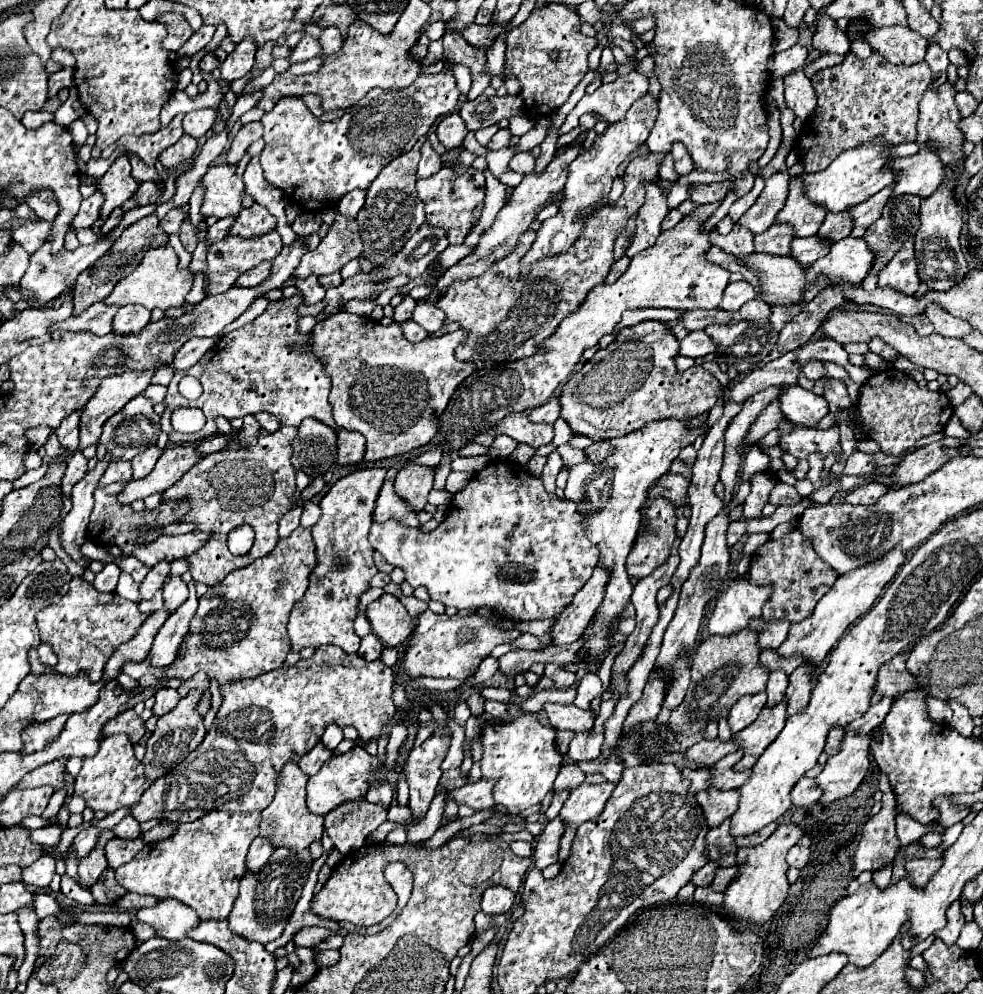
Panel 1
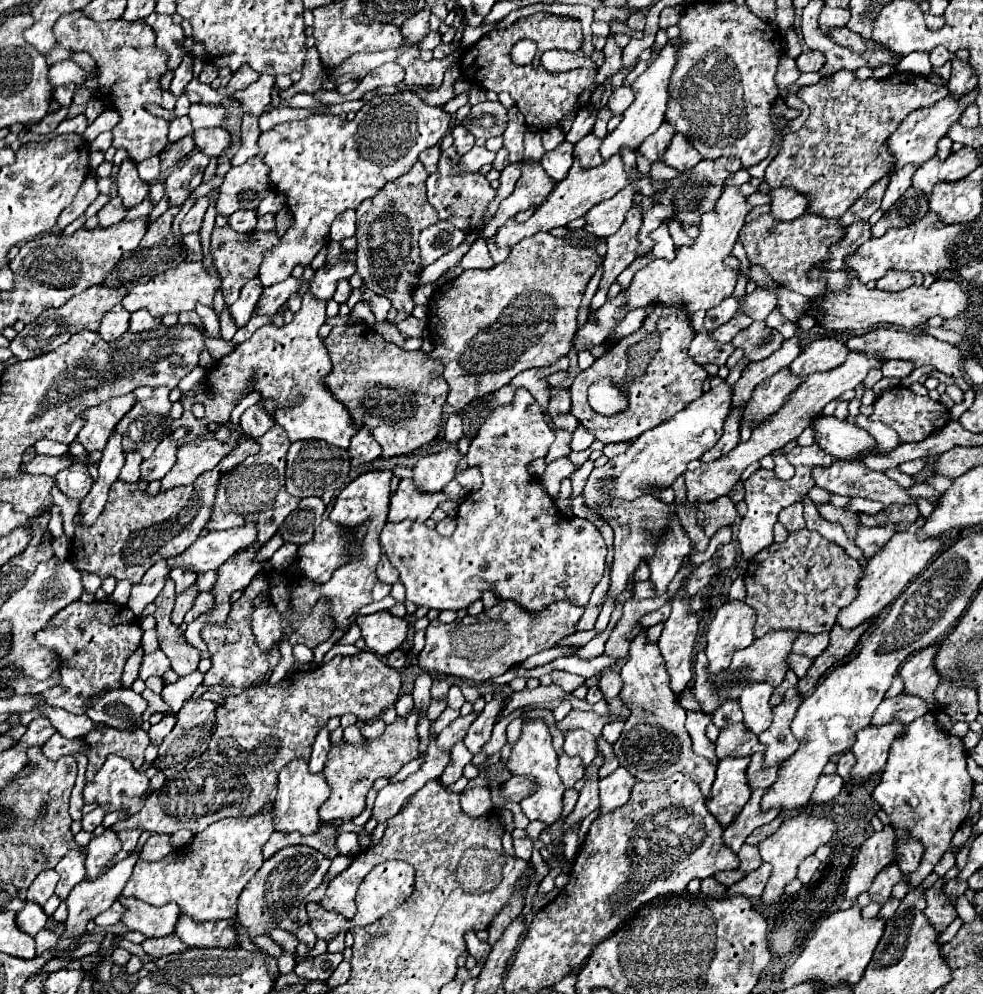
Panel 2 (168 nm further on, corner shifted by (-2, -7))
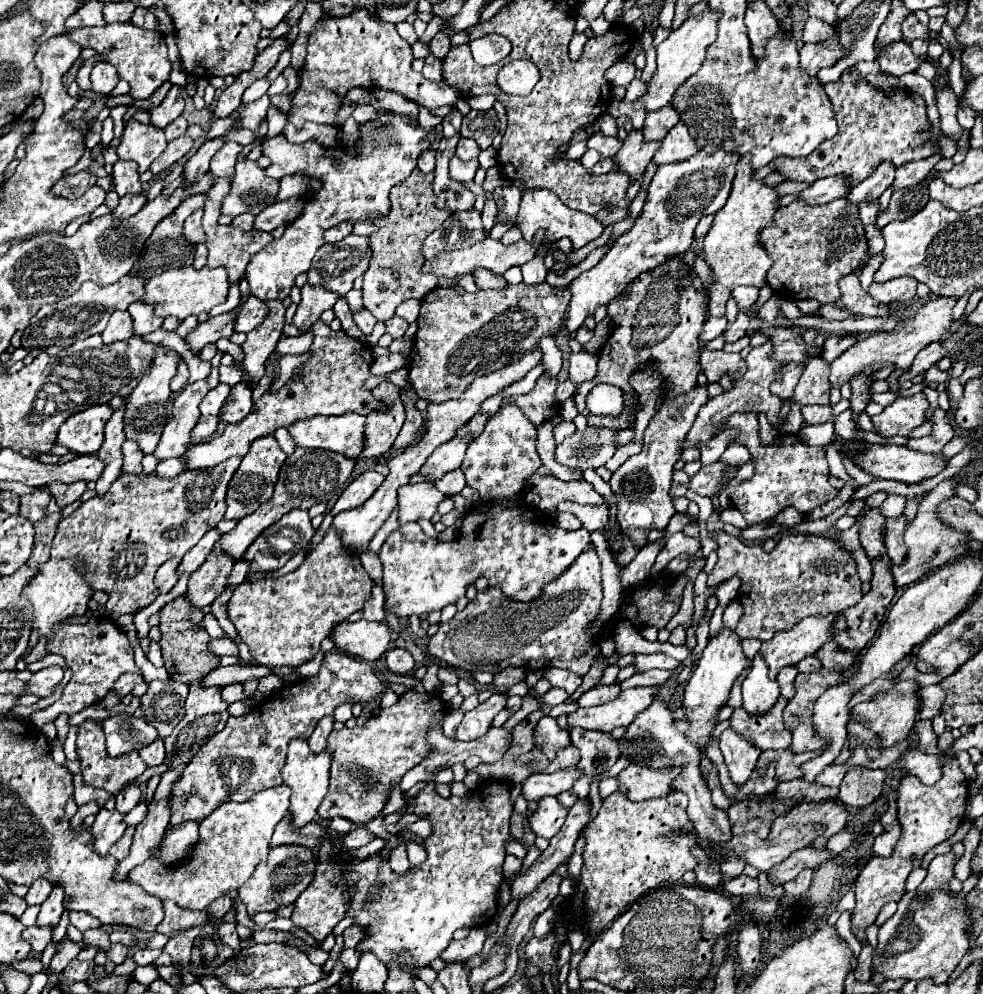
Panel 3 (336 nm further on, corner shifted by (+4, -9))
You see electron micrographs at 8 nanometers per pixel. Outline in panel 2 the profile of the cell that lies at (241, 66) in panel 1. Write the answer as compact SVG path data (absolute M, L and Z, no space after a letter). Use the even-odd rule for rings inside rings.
M242 65L236 73L232 73L230 83L226 85L228 95L232 95L232 93L234 93L234 91L238 91L238 89L248 87L248 85L250 85L250 83L254 83L258 77L260 77L260 75L258 75L254 69L250 69L248 65Z

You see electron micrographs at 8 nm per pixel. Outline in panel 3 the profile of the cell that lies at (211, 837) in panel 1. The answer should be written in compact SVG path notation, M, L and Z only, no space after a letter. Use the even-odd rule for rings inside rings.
M280 785L276 789L260 791L244 803L222 803L200 823L199 832L206 832L206 837L205 833L200 834L194 847L196 855L190 863L164 865L150 857L128 873L128 881L138 883L146 893L162 901L172 899L182 909L206 911L216 897L222 897L230 889L240 889L250 879L256 865L268 857L268 843L290 807L290 795L292 791L288 785Z

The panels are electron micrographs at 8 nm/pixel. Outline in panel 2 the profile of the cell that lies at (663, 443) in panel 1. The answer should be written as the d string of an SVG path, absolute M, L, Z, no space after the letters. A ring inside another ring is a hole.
M722 383L716 389L710 389L708 393L704 393L696 401L692 401L686 409L678 411L678 415L674 415L674 419L670 419L670 421L662 423L660 427L654 427L654 429L642 433L638 439L634 439L634 443L628 447L626 453L608 459L608 463L604 467L600 467L600 483L592 483L592 477L590 477L590 485L596 487L596 493L600 487L600 503L586 503L586 507L600 517L598 509L608 507L610 501L614 501L614 499L632 501L640 495L650 493L652 489L670 487L672 481L680 473L686 471L686 465L692 459L700 459L720 439L726 411L730 411L730 391L732 391L732 387L728 383Z

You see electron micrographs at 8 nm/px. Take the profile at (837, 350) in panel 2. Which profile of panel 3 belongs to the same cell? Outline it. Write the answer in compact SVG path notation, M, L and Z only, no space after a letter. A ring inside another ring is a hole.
M846 335L846 337L828 337L826 343L824 343L824 353L822 353L822 359L832 363L836 357L840 357L848 347L856 345L858 339L856 335Z

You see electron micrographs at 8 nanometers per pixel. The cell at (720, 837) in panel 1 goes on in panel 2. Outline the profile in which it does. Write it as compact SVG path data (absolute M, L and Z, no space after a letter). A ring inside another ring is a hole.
M756 789L752 791L752 797L750 801L744 805L742 813L736 817L736 821L732 825L728 825L722 833L722 843L728 845L728 849L732 849L734 853L740 851L740 847L744 845L744 839L754 831L756 823L764 825L764 823L770 823L778 811L770 811L766 815L758 815L758 803L760 803L760 797L762 795L762 789Z

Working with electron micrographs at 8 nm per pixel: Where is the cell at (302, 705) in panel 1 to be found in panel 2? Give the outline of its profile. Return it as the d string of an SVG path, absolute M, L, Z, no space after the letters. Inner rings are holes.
M360 651L354 657L336 655L332 661L310 669L310 671L296 671L286 675L276 685L258 685L242 691L240 695L226 695L224 703L216 707L216 729L210 737L208 749L192 759L180 773L168 777L162 789L154 791L146 801L146 807L132 817L116 821L112 827L98 826L92 833L80 831L74 835L78 847L88 847L90 839L103 834L106 830L120 833L122 829L142 829L150 833L174 833L178 829L188 829L192 833L204 831L210 823L224 819L224 817L252 817L262 813L274 803L276 797L276 783L278 773L284 765L294 759L310 759L312 743L318 731L328 723L330 717L342 715L356 715L360 723L370 723L378 719L394 701L400 697L400 673L388 667L378 655L372 651Z

